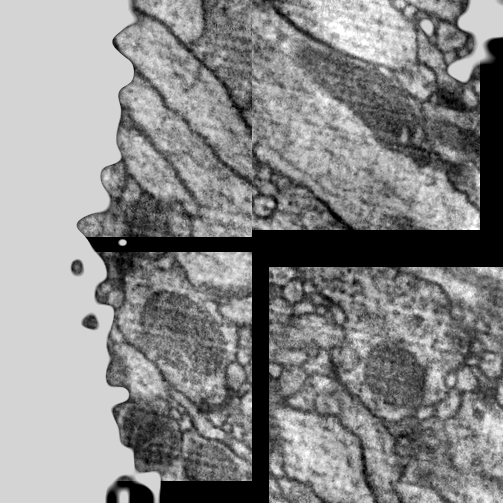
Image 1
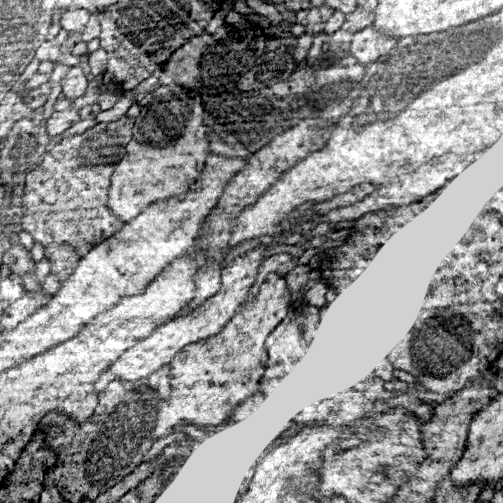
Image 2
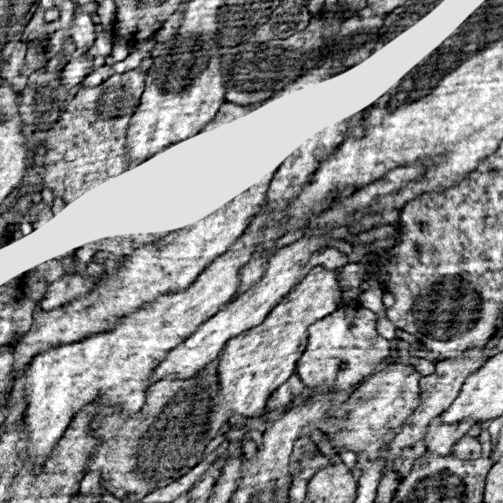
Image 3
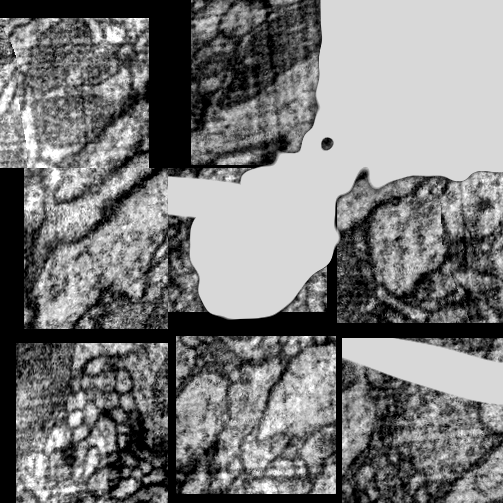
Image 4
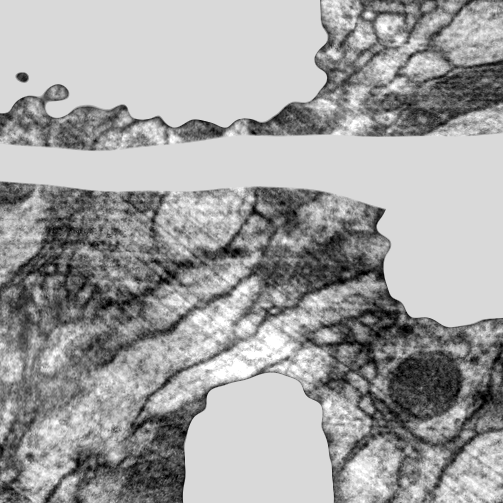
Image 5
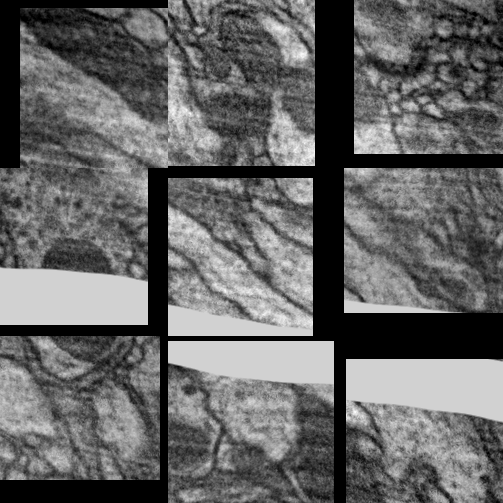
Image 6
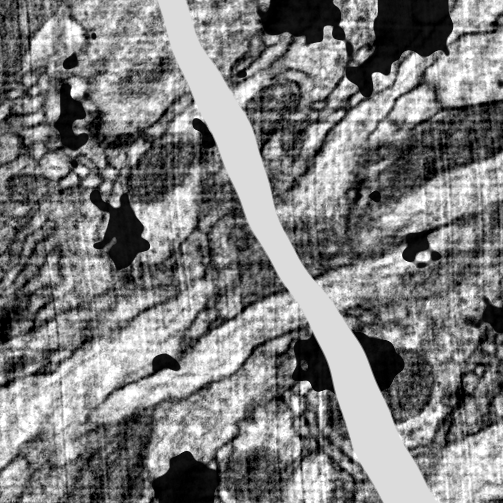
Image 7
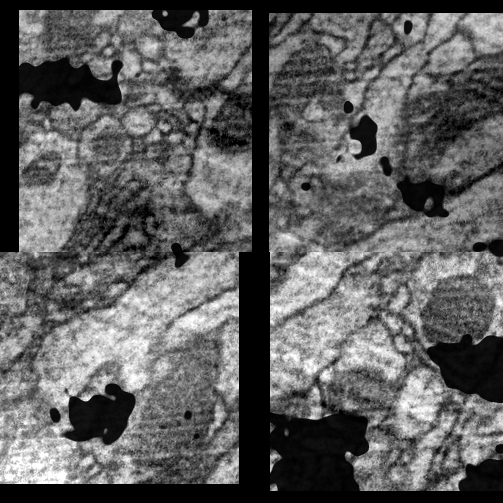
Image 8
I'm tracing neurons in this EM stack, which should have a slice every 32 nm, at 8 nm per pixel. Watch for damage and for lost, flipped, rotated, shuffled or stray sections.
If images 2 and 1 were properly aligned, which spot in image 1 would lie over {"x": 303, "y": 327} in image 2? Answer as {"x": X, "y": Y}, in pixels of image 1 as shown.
{"x": 477, "y": 412}

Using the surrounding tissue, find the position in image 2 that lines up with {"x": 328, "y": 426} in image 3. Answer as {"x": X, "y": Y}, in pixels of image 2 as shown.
{"x": 316, "y": 467}

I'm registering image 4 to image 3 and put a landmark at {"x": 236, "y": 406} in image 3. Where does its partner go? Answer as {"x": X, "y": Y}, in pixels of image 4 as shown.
{"x": 385, "y": 284}

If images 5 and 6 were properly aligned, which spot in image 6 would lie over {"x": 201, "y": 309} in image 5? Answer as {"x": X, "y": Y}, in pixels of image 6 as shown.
{"x": 306, "y": 255}

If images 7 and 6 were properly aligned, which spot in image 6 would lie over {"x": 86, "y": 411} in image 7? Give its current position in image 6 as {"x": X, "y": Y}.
{"x": 374, "y": 417}

